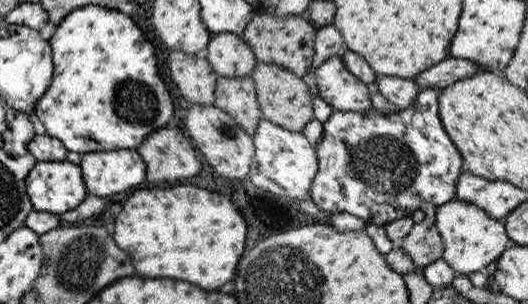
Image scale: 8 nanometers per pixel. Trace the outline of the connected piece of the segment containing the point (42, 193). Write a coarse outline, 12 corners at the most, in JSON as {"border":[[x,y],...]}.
{"border":[[36,161],[24,179],[34,211],[62,214],[87,195],[81,168]]}

